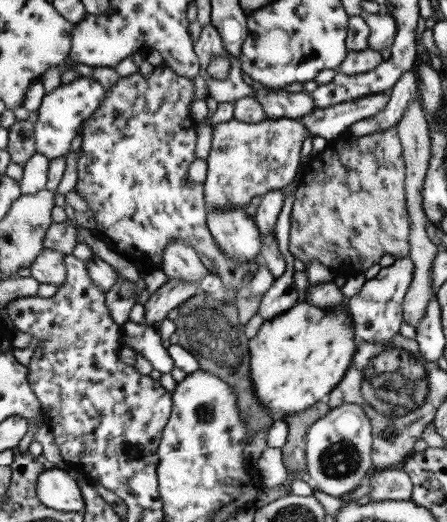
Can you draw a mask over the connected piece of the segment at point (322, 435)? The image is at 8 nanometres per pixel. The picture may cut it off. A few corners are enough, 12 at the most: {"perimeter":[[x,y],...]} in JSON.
{"perimeter":[[359,404],[333,408],[310,427],[313,487],[345,498],[375,470],[373,426]]}

